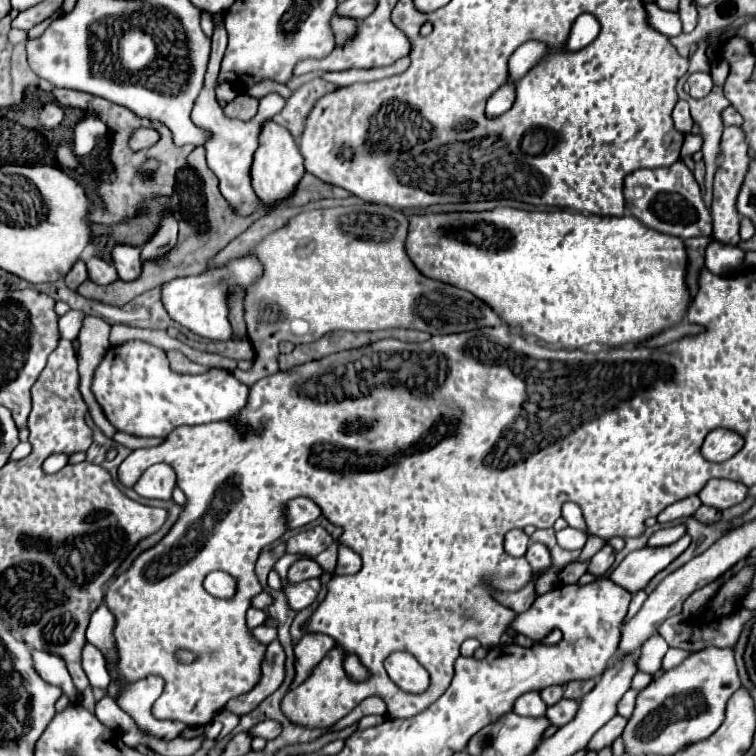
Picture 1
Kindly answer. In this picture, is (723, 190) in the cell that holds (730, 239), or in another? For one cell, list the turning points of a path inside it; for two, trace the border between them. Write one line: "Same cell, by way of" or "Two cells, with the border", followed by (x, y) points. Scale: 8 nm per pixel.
Same cell, by way of (734, 225)

